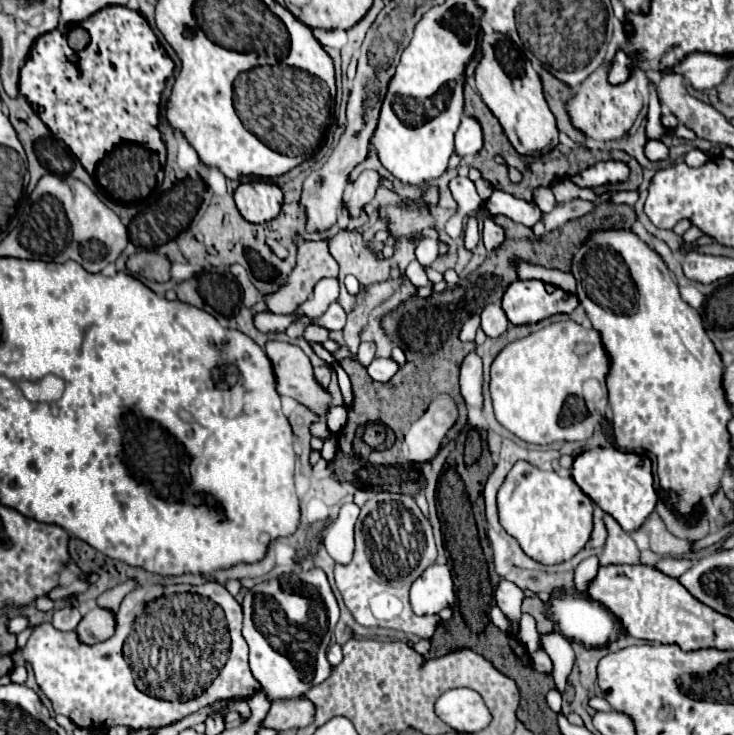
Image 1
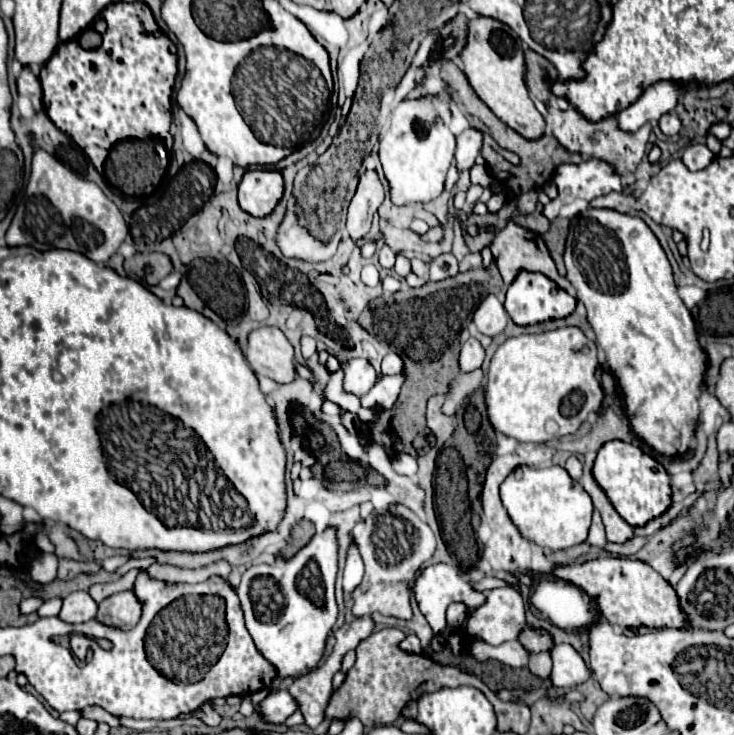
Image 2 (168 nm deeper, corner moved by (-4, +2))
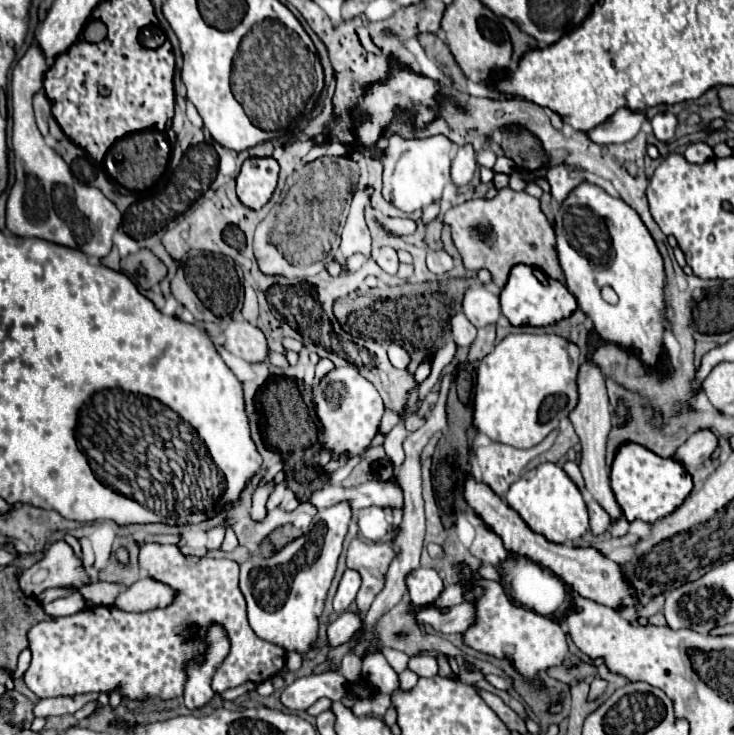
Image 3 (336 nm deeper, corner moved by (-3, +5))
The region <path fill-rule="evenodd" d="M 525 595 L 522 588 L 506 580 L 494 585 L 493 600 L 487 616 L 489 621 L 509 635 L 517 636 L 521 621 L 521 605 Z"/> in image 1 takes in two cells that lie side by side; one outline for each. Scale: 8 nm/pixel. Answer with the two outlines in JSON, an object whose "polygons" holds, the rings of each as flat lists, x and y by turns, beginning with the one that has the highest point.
{"polygons":[[[499,580,494,585,493,600,495,605,502,610,502,613,509,622,509,635,517,636,521,621,521,605,525,595,522,588,506,580]],[[495,603,491,605,489,612,487,612,487,616,489,621,492,621,496,627,500,628,502,631,509,632,509,629,511,628,509,622,507,622,507,619,502,613,502,610,500,610,495,605]]]}

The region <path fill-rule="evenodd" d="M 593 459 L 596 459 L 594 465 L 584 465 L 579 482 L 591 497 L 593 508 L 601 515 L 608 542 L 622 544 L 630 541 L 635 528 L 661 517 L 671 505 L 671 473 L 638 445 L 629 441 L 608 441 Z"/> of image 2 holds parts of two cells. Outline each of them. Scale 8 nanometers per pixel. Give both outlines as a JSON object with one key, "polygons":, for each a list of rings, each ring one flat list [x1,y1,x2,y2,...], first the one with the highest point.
{"polygons":[[[613,440,604,443,597,454,593,456,594,465,591,463,591,473,596,483,602,488,606,497,618,515,631,525,632,528,644,527,651,519,659,518,671,505,671,473,667,472,661,462,658,462,652,455,644,453,641,447,629,441]],[[584,465,583,475,580,476,579,482,586,493,588,493,588,496,591,497,593,508,598,510,601,515,607,541,619,544,630,541,635,535,635,528,628,525,618,515,618,512,614,509,614,506,610,503,604,491,602,491,602,488,599,487,592,476,590,465]]]}

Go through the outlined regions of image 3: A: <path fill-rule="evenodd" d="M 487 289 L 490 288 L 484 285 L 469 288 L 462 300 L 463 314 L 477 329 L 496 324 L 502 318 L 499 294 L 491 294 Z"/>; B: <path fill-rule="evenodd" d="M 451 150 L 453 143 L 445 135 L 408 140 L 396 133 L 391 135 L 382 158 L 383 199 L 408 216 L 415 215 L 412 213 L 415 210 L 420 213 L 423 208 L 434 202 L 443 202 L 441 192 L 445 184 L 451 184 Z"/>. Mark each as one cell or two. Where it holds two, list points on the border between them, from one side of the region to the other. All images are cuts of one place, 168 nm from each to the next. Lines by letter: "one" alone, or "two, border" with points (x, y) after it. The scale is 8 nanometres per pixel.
A: one
B: one

